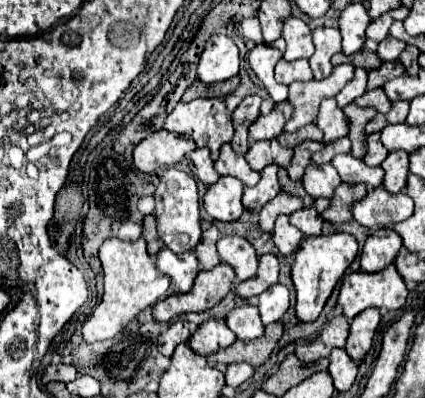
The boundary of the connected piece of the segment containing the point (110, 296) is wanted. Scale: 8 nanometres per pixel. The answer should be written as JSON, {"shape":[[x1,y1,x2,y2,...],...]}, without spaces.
{"shape":[[106,238,98,250,98,258,104,270,104,294,100,304,94,308,94,312,82,326,86,342,100,342,114,338,118,332,122,332,122,328,128,326,128,322,138,312,166,298,170,286,170,278,158,272,154,260,148,256,144,238,138,238,134,242,126,242,120,238]]}

